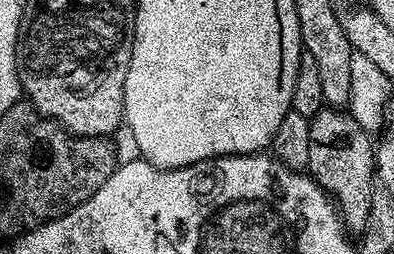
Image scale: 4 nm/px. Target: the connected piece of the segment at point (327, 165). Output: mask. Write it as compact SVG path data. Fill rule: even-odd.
M324 108L319 114L314 115L314 117L310 119L310 135L308 136L308 173L336 203L336 209L342 219L342 225L350 232L353 232L353 230L354 232L361 232L368 224L368 212L372 204L372 192L376 185L376 146L373 141L370 143L370 138L371 135L363 130L360 124L356 124L356 120L353 116L342 108Z

